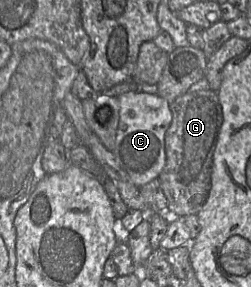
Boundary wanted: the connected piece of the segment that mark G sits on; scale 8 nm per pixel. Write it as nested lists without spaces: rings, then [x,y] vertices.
[[[206,89],[187,91],[169,103],[172,121],[165,133],[165,166],[159,174],[171,217],[197,215],[211,188],[213,154],[220,132],[223,113],[217,92]]]

